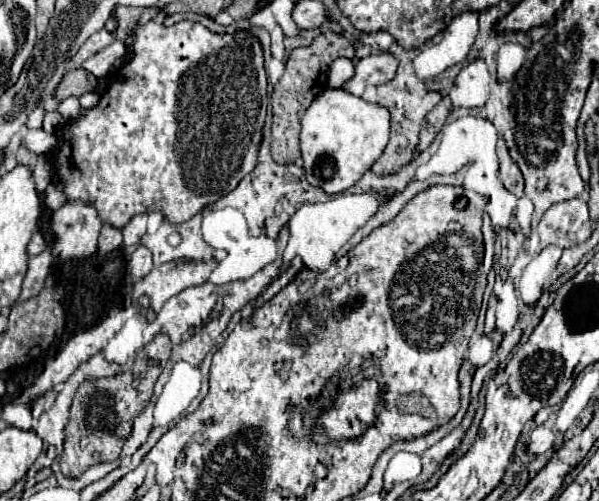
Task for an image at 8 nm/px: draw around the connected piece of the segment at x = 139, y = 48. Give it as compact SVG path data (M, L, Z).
M149 20L147 24L139 26L133 42L133 52L129 60L121 66L117 82L113 82L113 86L107 90L107 94L103 94L103 98L95 108L81 110L81 116L77 120L65 124L59 130L59 136L63 142L61 142L61 148L53 154L55 174L65 184L67 200L83 200L91 204L99 212L103 224L113 224L115 228L123 228L135 214L155 212L155 210L161 210L169 222L181 224L181 222L187 222L191 216L199 214L205 206L211 206L221 196L229 194L241 182L241 178L255 168L259 144L261 144L261 130L265 124L265 110L267 110L267 74L263 70L263 46L259 38L253 34L253 30L217 34L207 30L201 22L193 22L193 20L183 20L173 26L163 26L161 22Z

